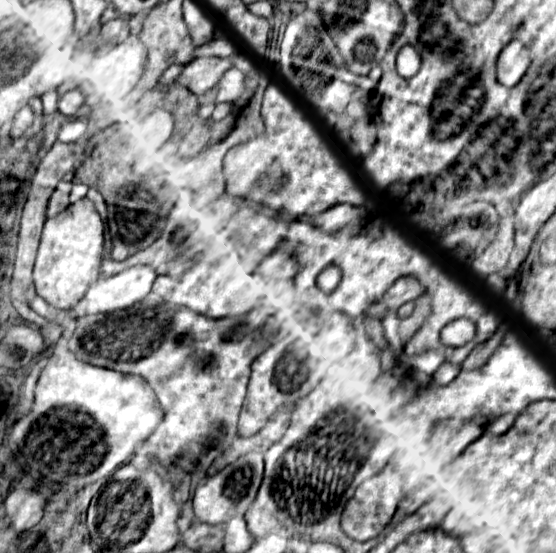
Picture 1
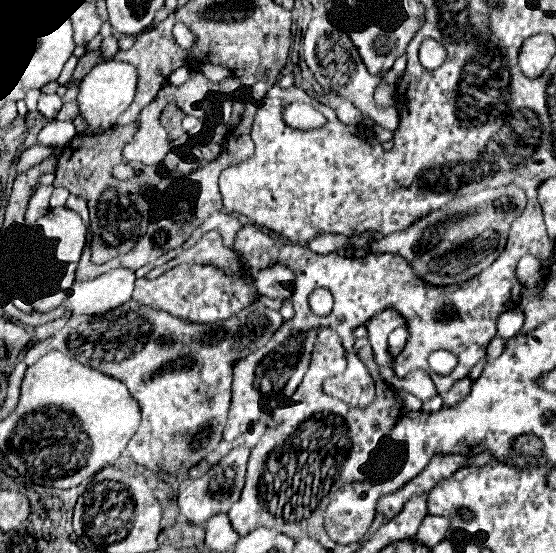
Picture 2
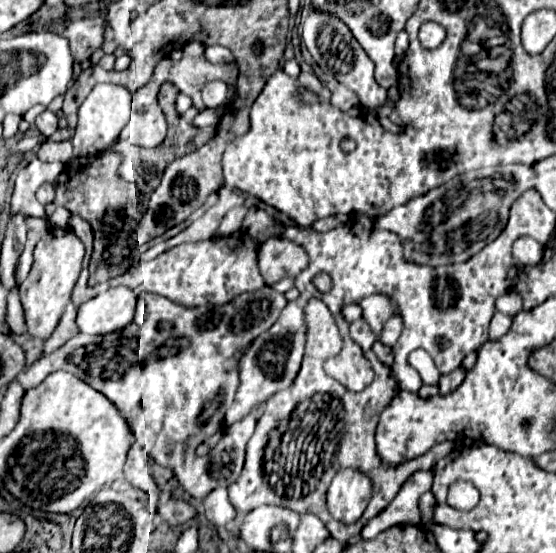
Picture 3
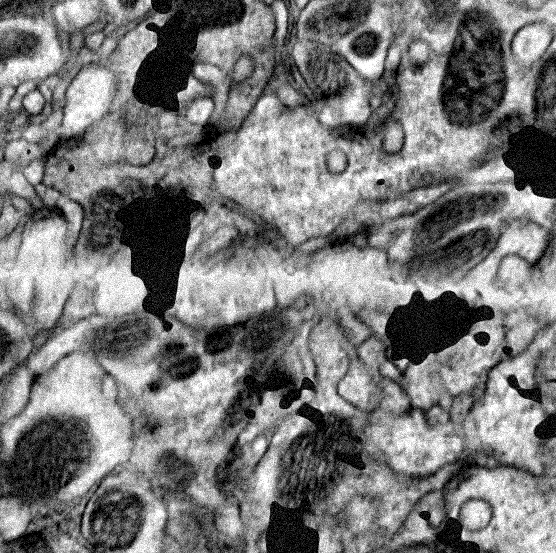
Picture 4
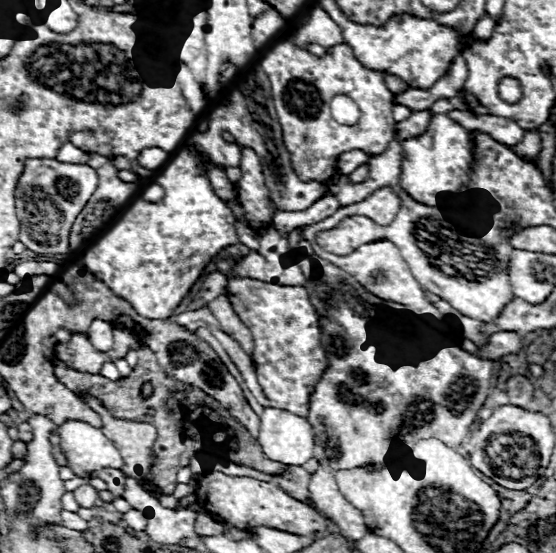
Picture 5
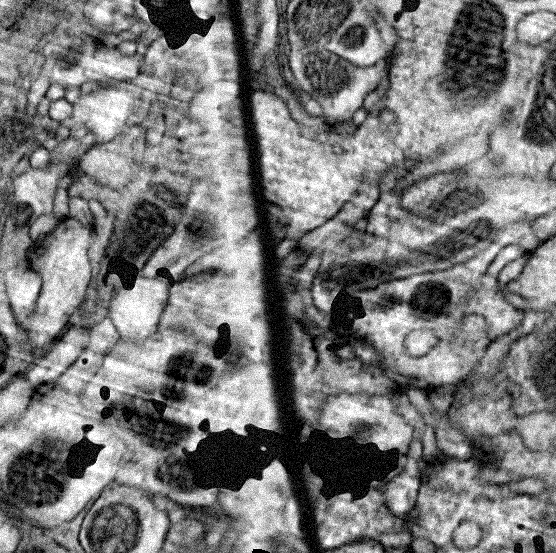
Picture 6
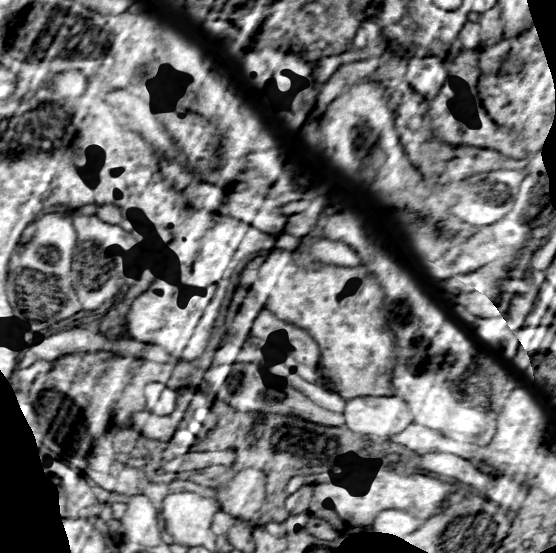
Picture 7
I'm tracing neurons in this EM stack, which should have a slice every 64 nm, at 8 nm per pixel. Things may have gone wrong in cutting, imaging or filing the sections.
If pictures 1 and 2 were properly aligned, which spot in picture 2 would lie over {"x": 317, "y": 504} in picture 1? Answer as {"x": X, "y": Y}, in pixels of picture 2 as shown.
{"x": 300, "y": 506}

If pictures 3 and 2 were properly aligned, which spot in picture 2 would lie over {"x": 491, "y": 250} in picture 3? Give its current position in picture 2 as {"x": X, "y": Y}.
{"x": 491, "y": 269}

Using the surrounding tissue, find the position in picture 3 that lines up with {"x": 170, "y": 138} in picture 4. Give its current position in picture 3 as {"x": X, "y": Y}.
{"x": 181, "y": 120}

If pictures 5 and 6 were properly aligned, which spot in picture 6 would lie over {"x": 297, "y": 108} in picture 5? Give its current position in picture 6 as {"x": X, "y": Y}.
{"x": 420, "y": 295}

